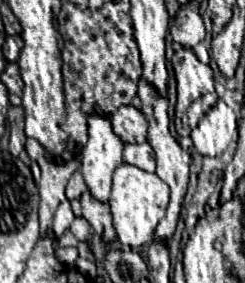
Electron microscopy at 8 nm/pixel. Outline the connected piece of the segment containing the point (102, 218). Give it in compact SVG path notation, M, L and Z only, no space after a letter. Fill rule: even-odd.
M86 190L82 196L80 196L80 202L82 202L82 216L92 224L94 232L98 236L102 236L106 242L114 240L116 238L116 232L112 228L112 214L110 214L110 206L106 202L100 202L96 200L90 190Z

